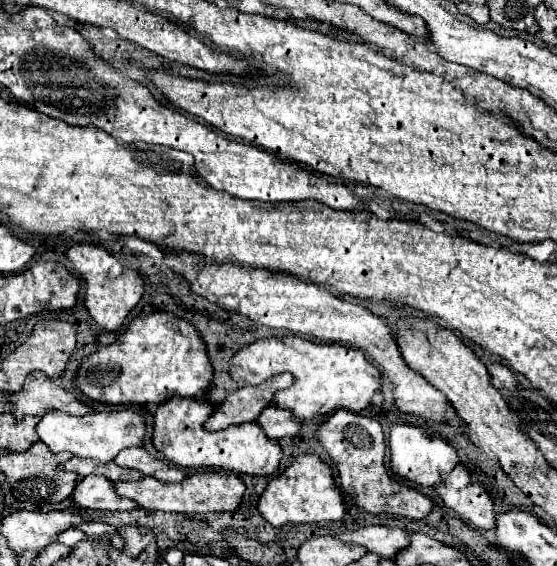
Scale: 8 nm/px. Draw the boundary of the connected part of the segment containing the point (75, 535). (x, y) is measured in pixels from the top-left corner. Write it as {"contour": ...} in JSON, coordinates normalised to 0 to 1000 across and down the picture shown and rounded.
{"contour":[[[129,933],[106,943],[102,949],[102,958],[120,965],[131,965],[144,956],[149,956],[149,954],[163,956],[165,952],[167,951],[163,947],[158,947],[145,936]]]}

